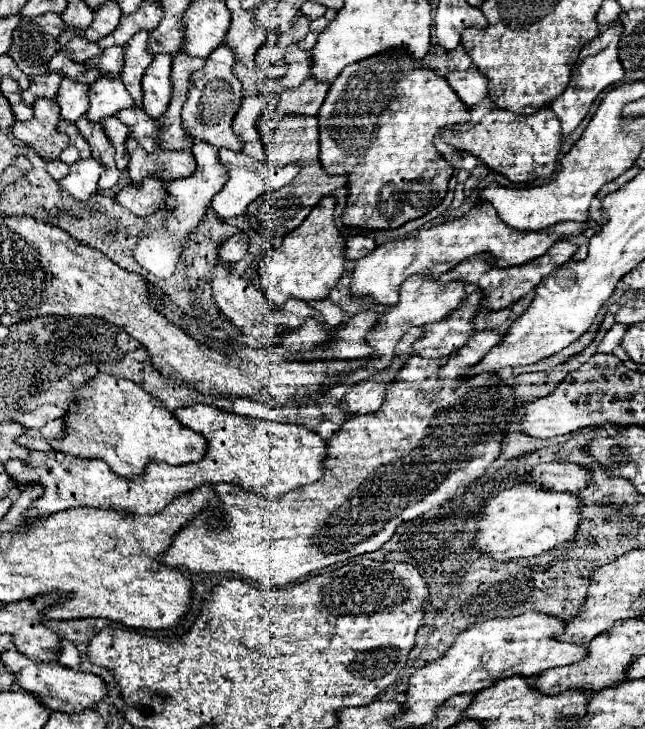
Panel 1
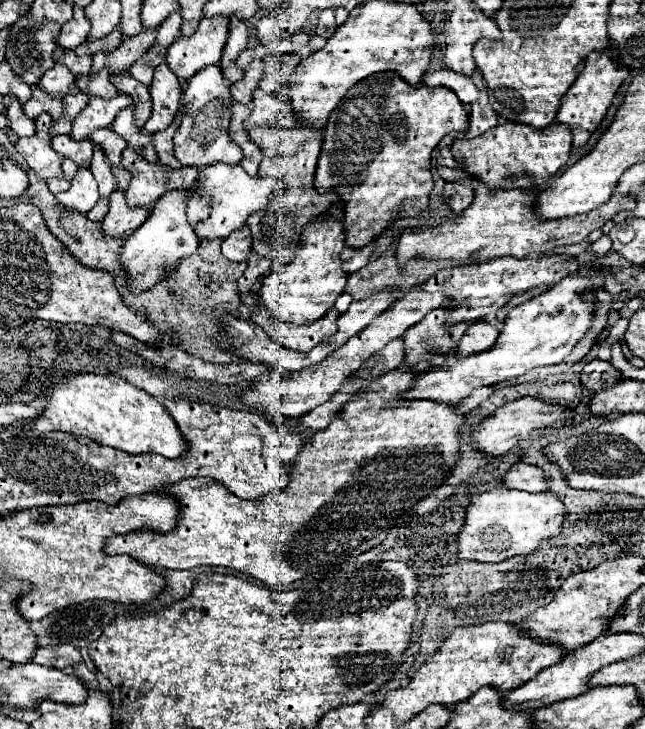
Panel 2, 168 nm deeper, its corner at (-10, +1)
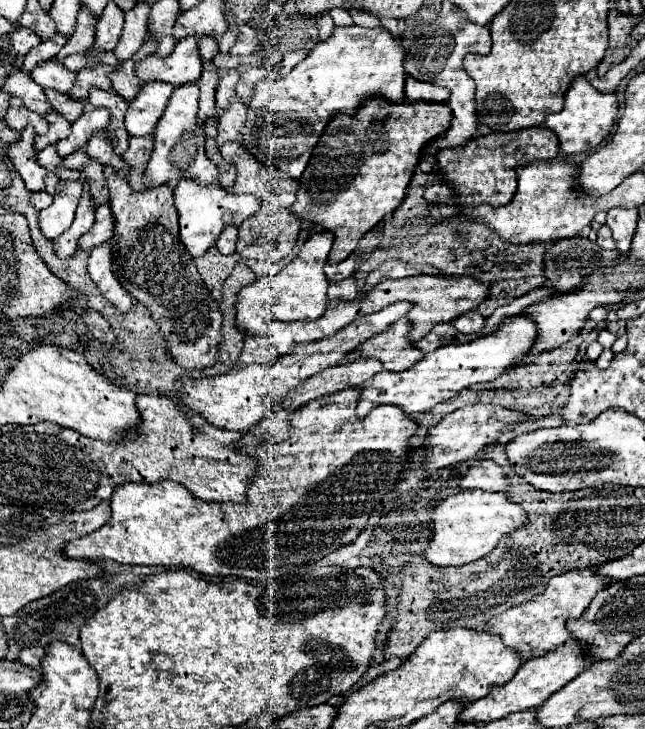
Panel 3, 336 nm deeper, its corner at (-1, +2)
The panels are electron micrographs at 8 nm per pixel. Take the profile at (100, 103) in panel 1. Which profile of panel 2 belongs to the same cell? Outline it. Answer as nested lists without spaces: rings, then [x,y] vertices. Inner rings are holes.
[[[122,93],[112,97],[112,99],[92,97],[88,107],[74,119],[70,137],[74,141],[80,141],[80,139],[84,139],[86,135],[90,135],[96,129],[110,127],[110,123],[118,115],[118,111],[126,109],[128,105],[130,105],[130,95],[122,95]]]

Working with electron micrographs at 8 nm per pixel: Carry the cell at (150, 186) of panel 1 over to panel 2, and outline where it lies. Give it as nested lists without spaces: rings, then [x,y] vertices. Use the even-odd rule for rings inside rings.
[[[120,191],[110,195],[108,207],[110,211],[102,221],[102,233],[106,237],[128,237],[130,231],[136,231],[150,215],[150,209],[146,207],[126,207],[124,193]]]

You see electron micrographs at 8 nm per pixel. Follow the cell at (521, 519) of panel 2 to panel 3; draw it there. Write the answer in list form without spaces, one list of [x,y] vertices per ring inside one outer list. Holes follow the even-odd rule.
[[[463,490],[459,494],[447,496],[433,510],[433,540],[423,556],[435,566],[463,566],[485,558],[501,542],[503,536],[509,536],[527,522],[527,514],[517,502],[509,498],[507,492]]]

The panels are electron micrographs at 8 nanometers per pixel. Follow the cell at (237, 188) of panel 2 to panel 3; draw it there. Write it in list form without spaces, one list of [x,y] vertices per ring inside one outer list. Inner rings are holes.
[[[183,178],[175,186],[175,208],[179,212],[179,236],[191,256],[201,256],[213,246],[221,234],[221,230],[229,224],[239,226],[245,218],[253,216],[261,206],[261,200],[253,194],[235,194],[223,188],[219,182],[201,186],[197,180]]]

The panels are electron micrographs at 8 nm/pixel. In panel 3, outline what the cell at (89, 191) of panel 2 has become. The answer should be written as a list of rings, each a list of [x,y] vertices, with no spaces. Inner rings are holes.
[[[61,180],[61,186],[55,194],[55,200],[49,208],[39,212],[41,218],[41,232],[47,238],[57,238],[59,234],[63,234],[73,218],[75,218],[75,210],[77,204],[81,200],[81,182],[71,182],[71,180]]]

